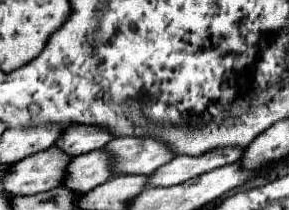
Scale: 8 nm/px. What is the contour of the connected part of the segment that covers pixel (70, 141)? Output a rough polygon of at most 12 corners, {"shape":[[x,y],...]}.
{"shape":[[67,128],[55,144],[69,156],[103,148],[109,128]]}

